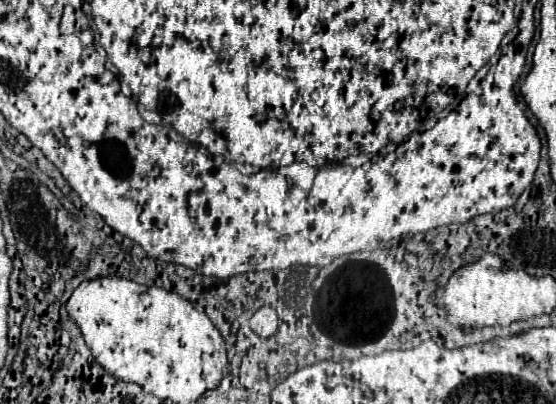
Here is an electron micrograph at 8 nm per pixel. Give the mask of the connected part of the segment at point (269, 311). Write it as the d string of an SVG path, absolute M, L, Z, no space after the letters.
M261 307L253 317L251 317L251 329L267 339L267 337L273 337L277 333L277 313L273 307Z

